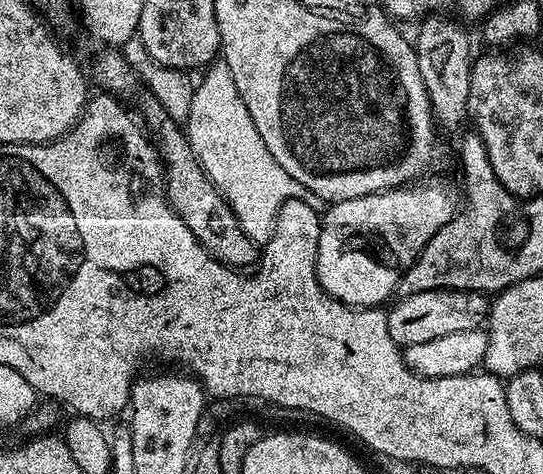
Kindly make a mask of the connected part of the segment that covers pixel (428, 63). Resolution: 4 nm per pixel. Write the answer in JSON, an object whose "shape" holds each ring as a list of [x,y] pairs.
{"shape":[[[430,16],[421,23],[418,30],[418,42],[416,38],[416,49],[418,51],[418,63],[420,64],[420,76],[424,80],[424,88],[428,92],[430,107],[434,113],[434,121],[443,131],[454,130],[463,121],[467,121],[468,115],[468,80],[470,79],[470,68],[472,65],[472,53],[470,54],[470,38],[466,30],[461,26],[461,21],[450,16]]]}

